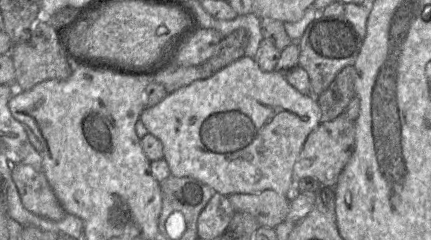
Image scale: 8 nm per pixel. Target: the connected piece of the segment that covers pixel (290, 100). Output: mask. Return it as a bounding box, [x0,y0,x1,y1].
[140,56,321,196]

